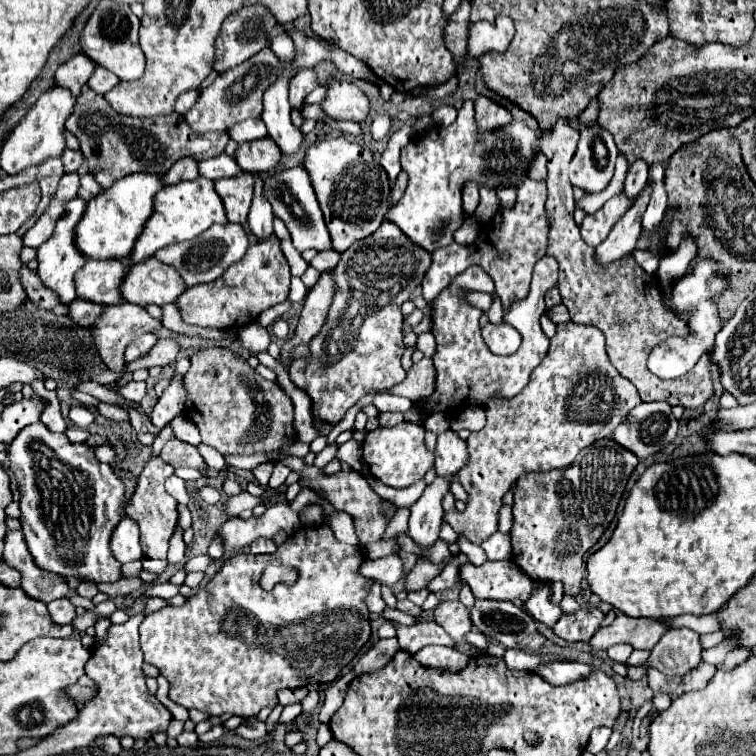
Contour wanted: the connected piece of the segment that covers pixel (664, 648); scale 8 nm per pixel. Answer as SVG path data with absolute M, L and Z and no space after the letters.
M668 630L652 648L646 666L666 676L684 676L700 664L700 636L694 630Z

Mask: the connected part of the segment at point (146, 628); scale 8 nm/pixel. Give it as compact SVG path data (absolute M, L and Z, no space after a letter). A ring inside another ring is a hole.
M328 526L300 528L274 554L234 554L222 562L214 578L190 596L184 606L164 606L142 620L140 646L144 660L154 664L170 682L170 698L176 704L212 716L228 712L240 718L252 718L264 706L274 708L278 704L276 692L282 688L334 682L370 638L370 620L364 604L370 586L358 574L362 560L360 548L340 544ZM268 564L294 568L298 580L288 586L278 584L270 592L262 590L258 580Z

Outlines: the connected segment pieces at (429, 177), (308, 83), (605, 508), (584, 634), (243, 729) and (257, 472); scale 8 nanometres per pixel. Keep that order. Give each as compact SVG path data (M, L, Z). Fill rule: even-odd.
M466 100L454 124L440 126L434 138L434 128L422 136L416 136L402 148L402 170L408 172L410 182L402 198L386 212L386 220L396 224L414 244L422 246L426 252L452 244L452 234L464 222L464 210L460 192L464 182L474 180L490 188L498 186L518 186L526 176L528 164L534 158L536 132L524 122L512 122L500 130L486 134L484 138L476 132L474 102Z
M312 68L300 70L290 82L290 104L292 104L292 108L298 110L304 104L306 94L310 94L316 86L318 86L318 82L316 82L314 70Z
M602 438L590 444L586 450L582 450L582 454L578 454L578 458L562 470L550 470L544 474L530 472L520 476L514 486L512 530L510 530L514 564L534 582L562 582L564 594L570 596L580 594L580 582L584 578L584 554L600 540L608 524L614 520L616 508L620 504L620 498L636 464L638 458L630 450L618 446L610 438Z
M588 604L582 606L578 614L560 616L560 620L552 626L552 632L566 642L588 642L594 632L600 628L604 614L600 610L586 610Z
M256 718L244 720L242 726L236 730L236 734L240 734L242 738L248 738L248 740L260 740L266 736L266 724L258 722Z
M266 462L266 464L256 466L256 468L252 470L252 474L254 474L254 478L256 478L262 486L266 486L266 484L268 484L268 478L270 478L270 474L272 474L272 462Z

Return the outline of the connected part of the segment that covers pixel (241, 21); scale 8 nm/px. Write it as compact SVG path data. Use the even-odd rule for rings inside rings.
M260 4L254 6L246 6L240 12L228 16L222 24L222 30L216 38L216 54L214 54L214 72L222 74L238 64L242 64L244 60L252 58L254 54L258 54L264 46L268 46L268 32L276 26L274 16Z

